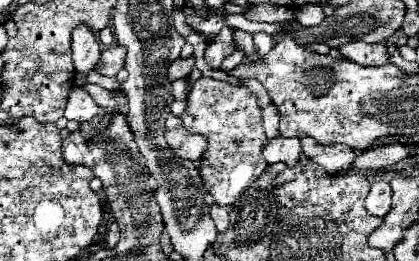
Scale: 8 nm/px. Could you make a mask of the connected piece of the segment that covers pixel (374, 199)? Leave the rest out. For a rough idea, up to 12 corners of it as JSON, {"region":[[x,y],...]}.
{"region":[[387,180],[371,184],[365,198],[369,214],[385,216],[391,210]]}

